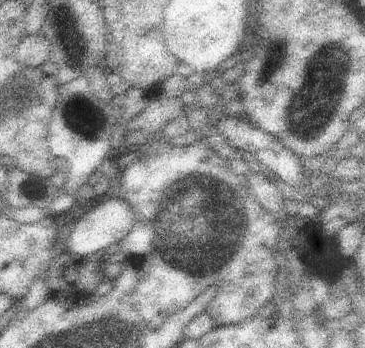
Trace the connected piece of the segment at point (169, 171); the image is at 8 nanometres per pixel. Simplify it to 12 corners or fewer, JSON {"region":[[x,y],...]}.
{"region":[[154,137],[115,187],[152,329],[216,328],[281,287],[284,224],[207,139]]}

